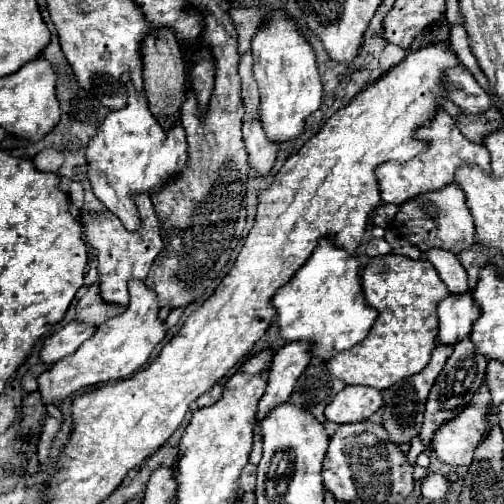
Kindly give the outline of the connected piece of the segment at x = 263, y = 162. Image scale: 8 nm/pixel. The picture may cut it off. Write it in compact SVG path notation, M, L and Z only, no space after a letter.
M258 112L244 116L242 134L244 134L244 144L246 144L248 152L250 152L250 166L258 174L266 176L270 172L270 168L274 166L274 160L276 160L276 154L280 150L280 144L274 144L266 136L258 116L260 116Z

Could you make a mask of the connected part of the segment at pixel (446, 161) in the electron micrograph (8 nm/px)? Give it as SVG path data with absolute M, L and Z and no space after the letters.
M438 108L434 118L414 132L414 138L428 144L428 148L422 154L418 154L416 158L412 158L404 164L402 162L386 162L376 168L376 180L378 180L380 196L384 202L402 206L406 200L410 200L422 192L444 188L446 184L454 182L456 168L462 162L472 162L472 164L480 166L482 170L488 170L488 166L490 166L490 162L488 162L490 156L488 156L486 146L470 142L466 136L462 136L456 122L444 108Z

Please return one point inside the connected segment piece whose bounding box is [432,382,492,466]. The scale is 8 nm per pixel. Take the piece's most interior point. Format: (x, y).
(454, 443)

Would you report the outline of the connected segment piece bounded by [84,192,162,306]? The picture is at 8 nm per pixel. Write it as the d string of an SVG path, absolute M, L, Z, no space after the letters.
M146 192L134 194L134 202L142 220L142 228L138 232L128 232L122 222L106 212L96 212L90 214L84 222L84 238L86 242L98 250L98 272L100 272L100 290L102 290L102 298L106 302L118 302L118 304L128 304L128 280L130 278L146 278L148 270L152 268L152 262L156 260L156 256L162 250L162 236L160 236L160 224L158 218L154 214L154 206L152 200Z

